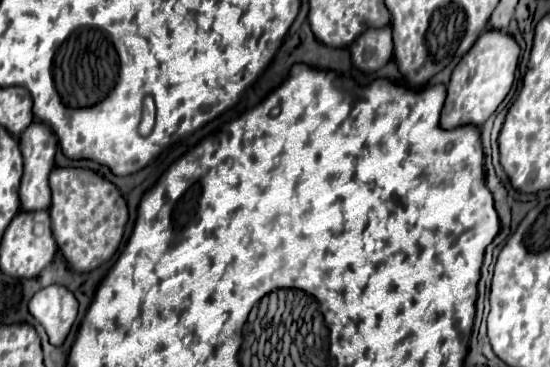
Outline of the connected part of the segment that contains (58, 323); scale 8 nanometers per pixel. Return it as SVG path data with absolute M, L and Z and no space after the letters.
M51 284L39 290L29 302L29 314L45 328L53 346L61 346L65 342L77 312L77 298L59 284Z

